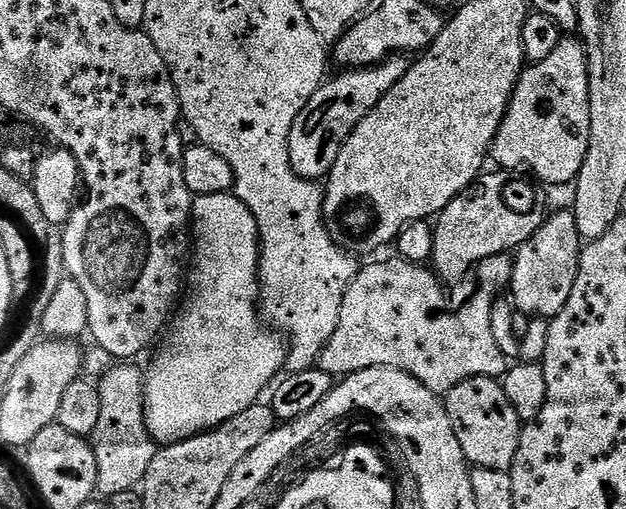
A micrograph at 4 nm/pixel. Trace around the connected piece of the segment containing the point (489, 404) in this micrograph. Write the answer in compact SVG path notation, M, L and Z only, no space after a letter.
M486 375L461 381L461 385L447 392L445 406L468 464L472 468L510 472L517 453L521 424L517 413L513 413L513 405L509 405L509 397L505 397L502 382L488 379Z

